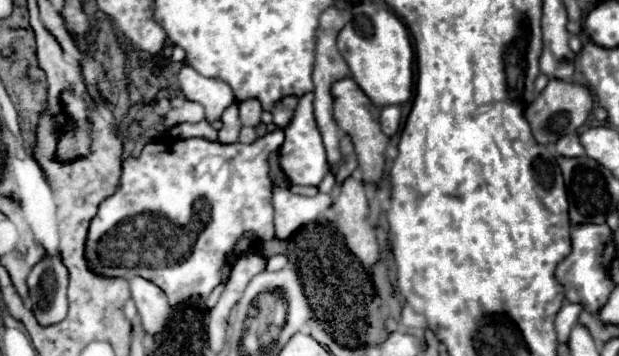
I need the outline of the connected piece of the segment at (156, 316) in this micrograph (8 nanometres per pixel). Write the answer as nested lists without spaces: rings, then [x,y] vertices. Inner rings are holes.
[[[142,277],[130,279],[130,291],[132,291],[132,299],[136,301],[144,331],[148,335],[162,333],[170,319],[170,305],[164,291]]]

